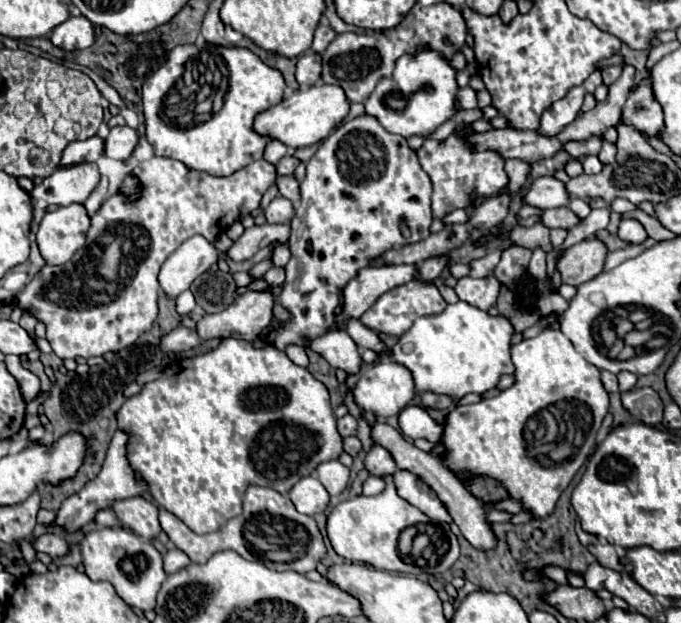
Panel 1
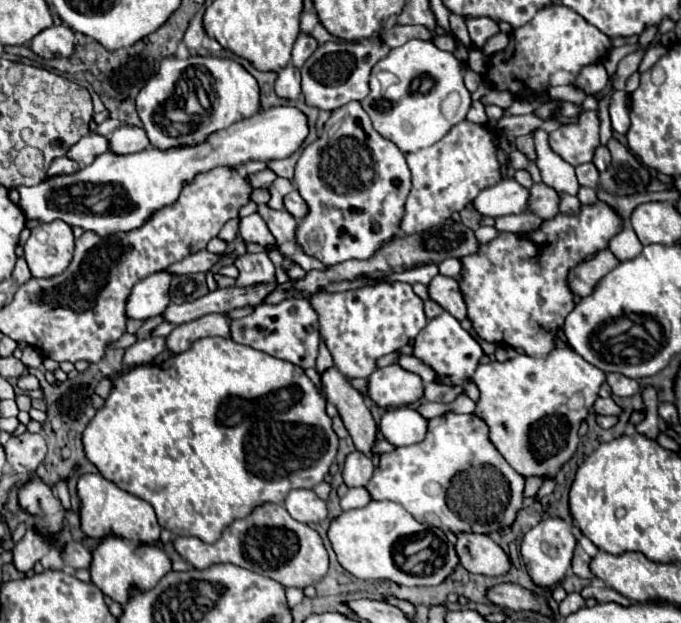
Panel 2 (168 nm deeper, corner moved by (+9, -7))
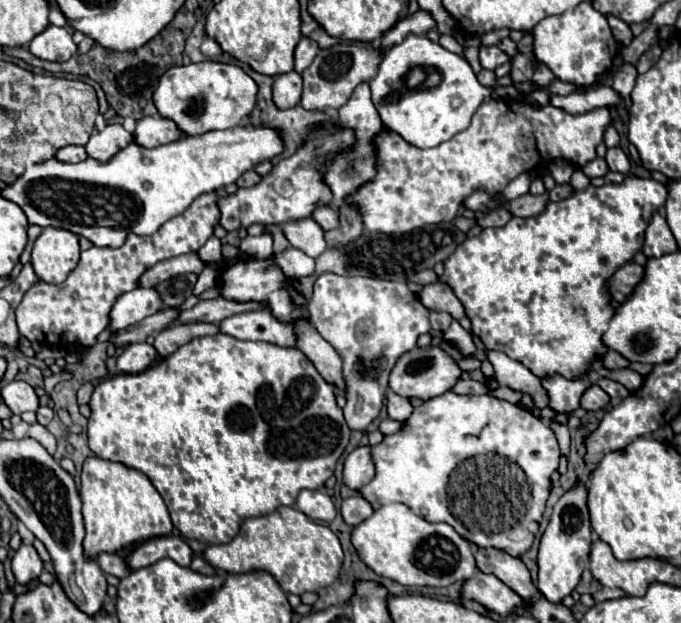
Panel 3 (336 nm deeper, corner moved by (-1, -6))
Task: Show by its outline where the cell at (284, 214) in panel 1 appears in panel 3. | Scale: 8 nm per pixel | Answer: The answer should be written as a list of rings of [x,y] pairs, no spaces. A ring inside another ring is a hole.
[[[301,219],[293,223],[285,223],[283,229],[289,243],[301,249],[303,253],[307,253],[309,257],[319,257],[327,249],[327,243],[323,237],[325,231],[319,227],[315,219]]]

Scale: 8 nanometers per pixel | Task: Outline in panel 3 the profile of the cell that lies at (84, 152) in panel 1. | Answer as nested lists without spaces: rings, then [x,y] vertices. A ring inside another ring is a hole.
[[[107,125],[103,131],[93,131],[85,145],[87,155],[97,161],[109,161],[119,149],[125,149],[133,141],[133,133],[125,131],[123,125]]]

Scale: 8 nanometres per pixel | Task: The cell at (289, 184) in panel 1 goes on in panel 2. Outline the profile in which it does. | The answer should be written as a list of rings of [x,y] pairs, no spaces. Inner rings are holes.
[[[297,190],[289,192],[283,202],[285,202],[285,210],[291,212],[295,218],[303,218],[303,216],[307,214],[307,204],[305,204],[305,200],[299,196]]]

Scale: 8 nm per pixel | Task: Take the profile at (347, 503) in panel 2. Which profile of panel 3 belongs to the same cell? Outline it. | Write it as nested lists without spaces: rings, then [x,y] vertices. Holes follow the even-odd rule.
[[[355,495],[355,497],[349,497],[343,501],[341,505],[341,515],[343,515],[343,521],[351,527],[359,525],[361,521],[365,521],[369,515],[373,513],[371,505],[361,497],[361,495]]]

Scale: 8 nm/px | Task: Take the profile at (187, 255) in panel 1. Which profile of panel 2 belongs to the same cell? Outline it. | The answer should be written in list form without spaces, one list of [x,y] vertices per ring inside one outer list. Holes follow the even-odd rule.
[[[165,270],[143,278],[133,286],[131,296],[127,300],[127,316],[137,320],[147,320],[151,316],[161,314],[169,306],[169,286],[175,274]]]

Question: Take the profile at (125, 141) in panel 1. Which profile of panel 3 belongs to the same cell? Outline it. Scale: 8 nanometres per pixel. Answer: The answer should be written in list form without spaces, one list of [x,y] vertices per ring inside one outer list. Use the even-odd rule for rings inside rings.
[[[143,117],[141,121],[137,121],[137,129],[133,135],[135,135],[135,143],[143,147],[167,145],[183,137],[175,121],[165,119],[165,117]]]

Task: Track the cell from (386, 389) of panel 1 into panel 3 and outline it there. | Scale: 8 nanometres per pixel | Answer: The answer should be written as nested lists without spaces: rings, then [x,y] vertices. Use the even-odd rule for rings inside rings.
[[[431,345],[431,347],[415,347],[411,351],[407,351],[403,357],[399,357],[395,369],[391,371],[391,379],[389,379],[389,387],[403,397],[415,397],[421,401],[427,401],[431,397],[439,397],[443,393],[447,393],[449,389],[453,389],[453,385],[459,381],[461,377],[461,369],[455,363],[455,359],[445,353],[439,345]]]

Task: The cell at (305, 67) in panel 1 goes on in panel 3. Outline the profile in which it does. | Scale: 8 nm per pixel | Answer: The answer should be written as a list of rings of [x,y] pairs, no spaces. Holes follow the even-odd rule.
[[[297,71],[277,75],[273,81],[273,103],[277,109],[291,109],[299,105],[303,79]]]

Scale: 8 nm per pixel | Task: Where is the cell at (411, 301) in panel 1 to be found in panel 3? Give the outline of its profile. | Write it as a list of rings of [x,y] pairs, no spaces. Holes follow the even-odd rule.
[[[323,273],[315,279],[307,315],[321,337],[327,339],[343,359],[343,379],[347,387],[347,403],[343,407],[345,421],[351,429],[365,431],[383,407],[395,361],[417,345],[421,333],[431,329],[429,311],[405,283]]]

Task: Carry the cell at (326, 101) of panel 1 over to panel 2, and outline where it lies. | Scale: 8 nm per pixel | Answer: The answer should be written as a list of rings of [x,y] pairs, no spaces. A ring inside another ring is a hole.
[[[277,106],[261,110],[251,118],[235,122],[233,126],[209,136],[205,144],[171,148],[171,150],[141,150],[137,154],[115,156],[105,152],[95,158],[87,168],[81,168],[69,176],[55,176],[37,186],[19,186],[19,206],[27,218],[41,222],[63,220],[69,226],[81,226],[93,230],[99,236],[115,232],[127,232],[143,226],[143,222],[159,208],[173,204],[185,182],[191,182],[195,174],[207,172],[215,166],[237,168],[249,160],[271,162],[277,158],[289,158],[301,148],[309,136],[309,118],[295,106]]]

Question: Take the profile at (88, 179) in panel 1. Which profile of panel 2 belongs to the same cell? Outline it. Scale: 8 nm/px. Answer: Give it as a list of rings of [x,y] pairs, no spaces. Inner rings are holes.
[[[61,156],[57,160],[53,160],[53,164],[47,170],[47,178],[51,178],[53,174],[75,174],[77,170],[81,170],[81,166],[75,160],[69,160],[67,156]]]

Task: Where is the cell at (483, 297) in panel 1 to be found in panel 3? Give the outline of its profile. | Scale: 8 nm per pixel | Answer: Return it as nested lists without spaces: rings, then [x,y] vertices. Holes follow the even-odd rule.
[[[445,283],[425,285],[419,293],[419,301],[423,301],[429,311],[447,311],[453,319],[461,319],[465,315],[461,301]]]

